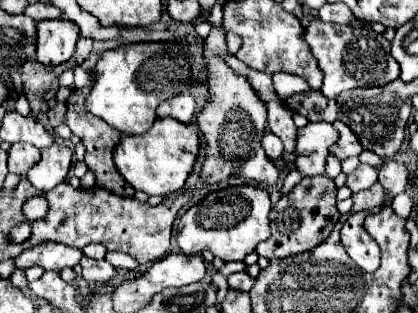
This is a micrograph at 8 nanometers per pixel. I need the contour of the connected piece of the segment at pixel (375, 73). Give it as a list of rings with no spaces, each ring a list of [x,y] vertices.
[[[315,19],[305,31],[305,41],[309,43],[311,53],[323,71],[321,93],[327,99],[335,99],[341,91],[355,87],[381,87],[399,77],[399,65],[389,53],[389,41],[371,29],[353,29],[349,25],[323,23]]]

